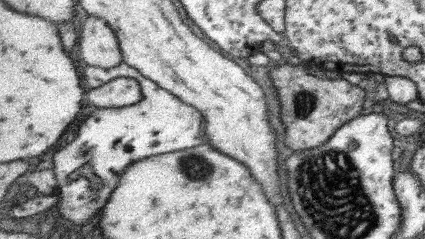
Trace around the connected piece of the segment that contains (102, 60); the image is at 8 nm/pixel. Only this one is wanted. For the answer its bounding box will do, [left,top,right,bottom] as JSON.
[79,16,123,68]

